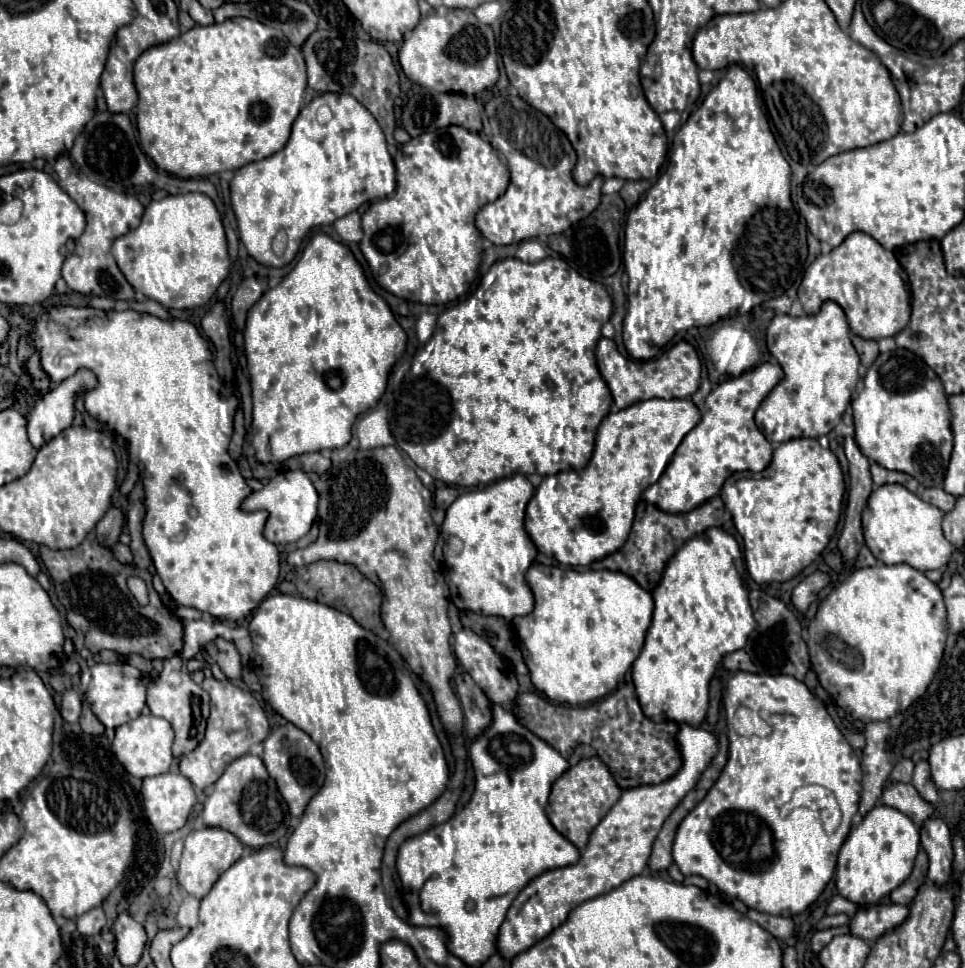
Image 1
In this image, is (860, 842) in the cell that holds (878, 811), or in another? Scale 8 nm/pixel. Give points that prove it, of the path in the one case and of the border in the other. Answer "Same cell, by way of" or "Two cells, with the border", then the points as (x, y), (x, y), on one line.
Same cell, by way of (860, 841)

